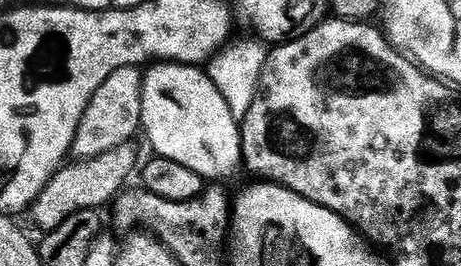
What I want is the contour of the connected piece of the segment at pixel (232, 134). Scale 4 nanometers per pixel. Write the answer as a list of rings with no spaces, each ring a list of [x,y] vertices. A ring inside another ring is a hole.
[[[156,63],[147,72],[143,74],[140,123],[143,136],[148,136],[148,141],[152,144],[151,152],[157,157],[165,157],[188,167],[208,183],[224,183],[220,181],[234,176],[240,161],[242,165],[242,125],[230,111],[230,103],[222,99],[222,91],[214,87],[207,72],[194,65],[179,63]]]

